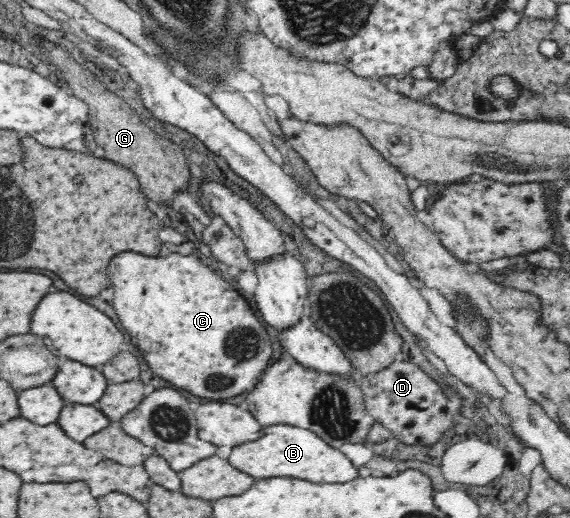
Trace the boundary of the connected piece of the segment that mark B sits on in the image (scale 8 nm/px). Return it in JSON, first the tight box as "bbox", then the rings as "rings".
{"bbox":[228,424,359,483],"rings":[[[276,424],[262,427],[261,431],[264,431],[264,435],[260,439],[232,448],[228,458],[236,469],[256,480],[264,477],[295,477],[308,479],[312,483],[346,483],[359,476],[356,466],[344,453],[328,445],[312,430]]]}

